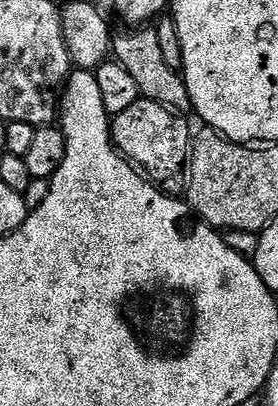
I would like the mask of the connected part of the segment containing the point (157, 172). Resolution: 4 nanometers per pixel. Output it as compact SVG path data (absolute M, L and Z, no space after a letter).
M139 99L128 107L128 111L120 111L120 115L113 117L110 127L119 153L144 171L149 180L161 186L171 197L177 198L181 198L186 191L192 148L192 132L182 121L185 120L179 114L160 107L160 103Z

